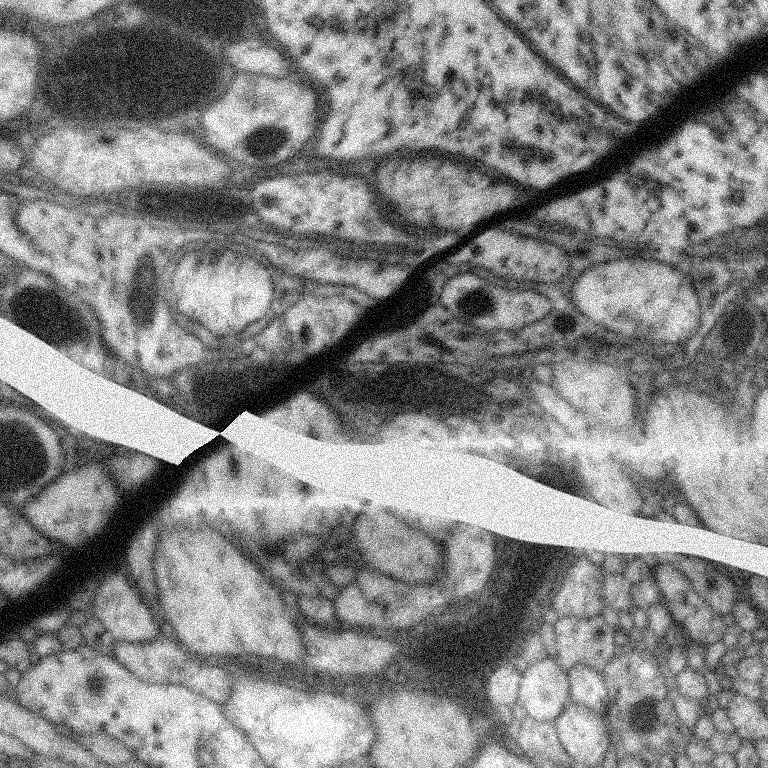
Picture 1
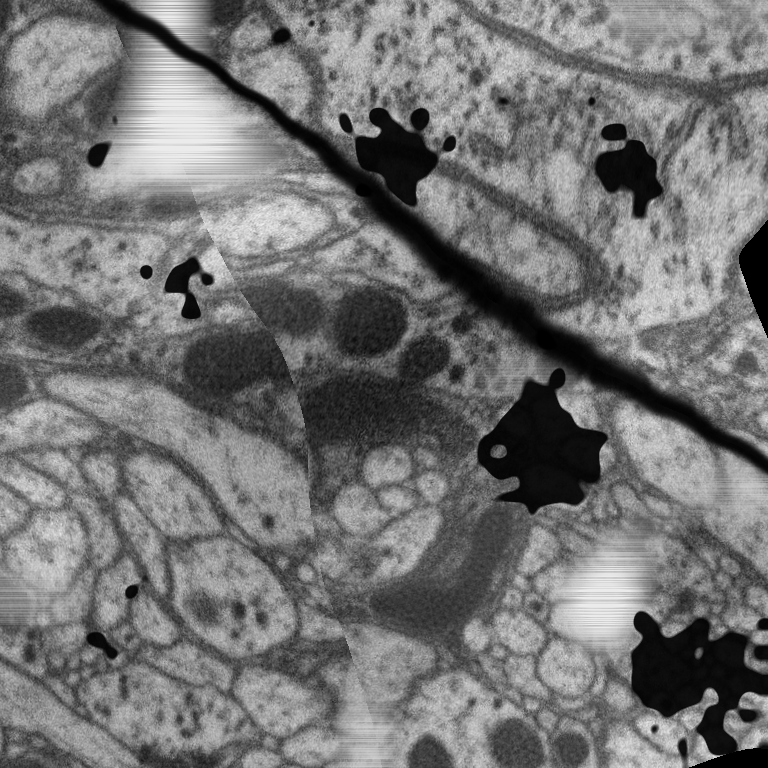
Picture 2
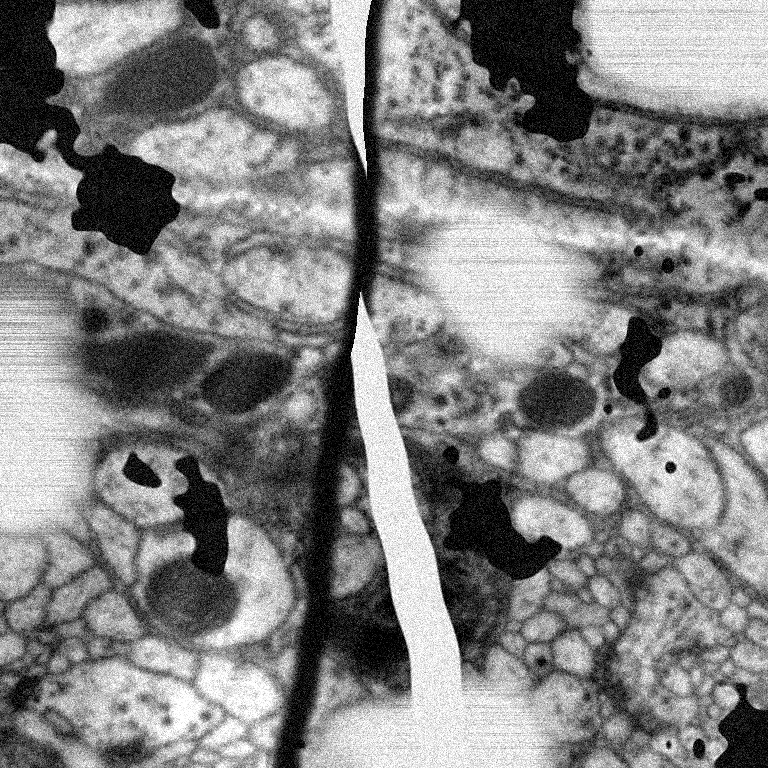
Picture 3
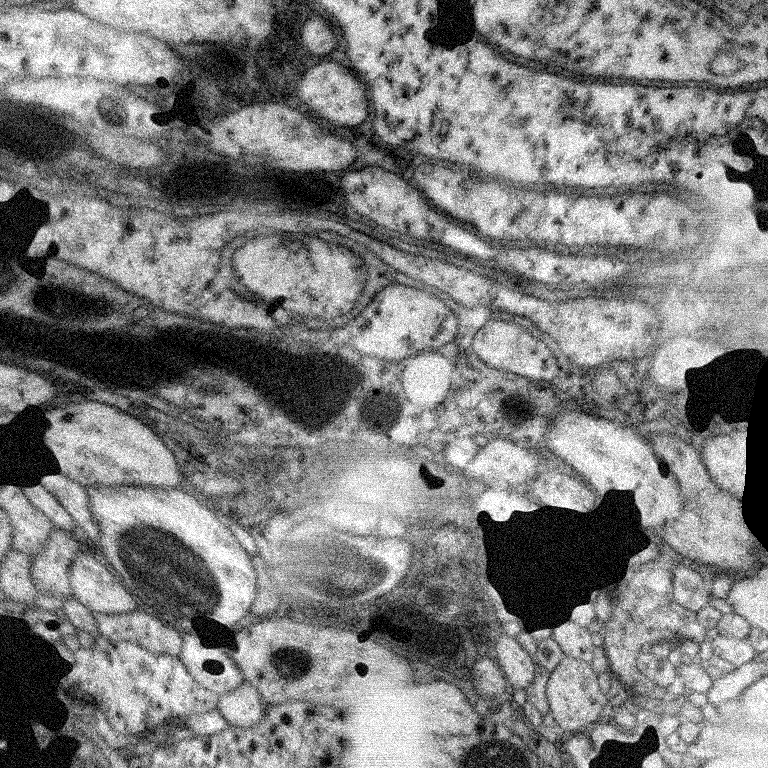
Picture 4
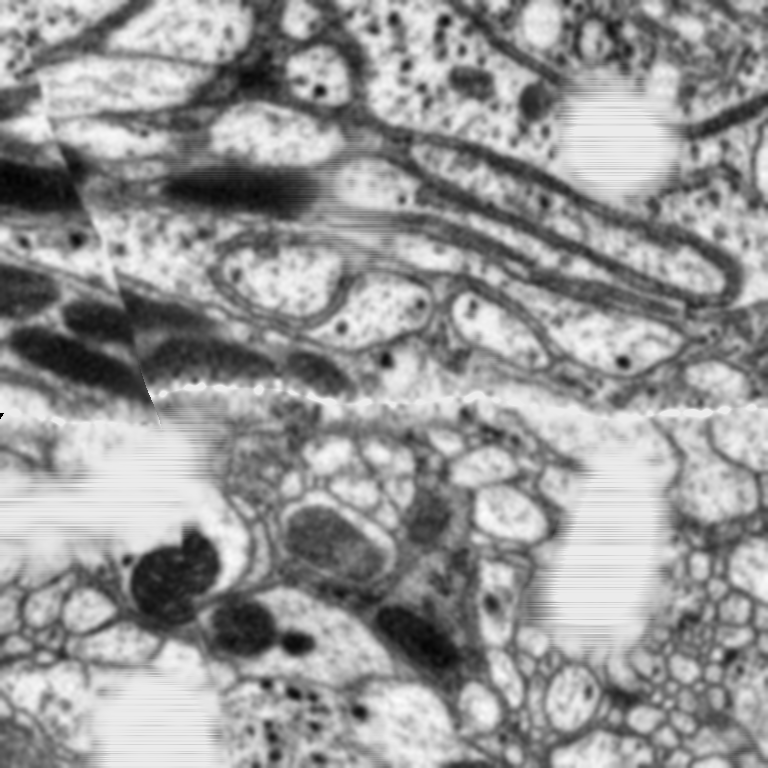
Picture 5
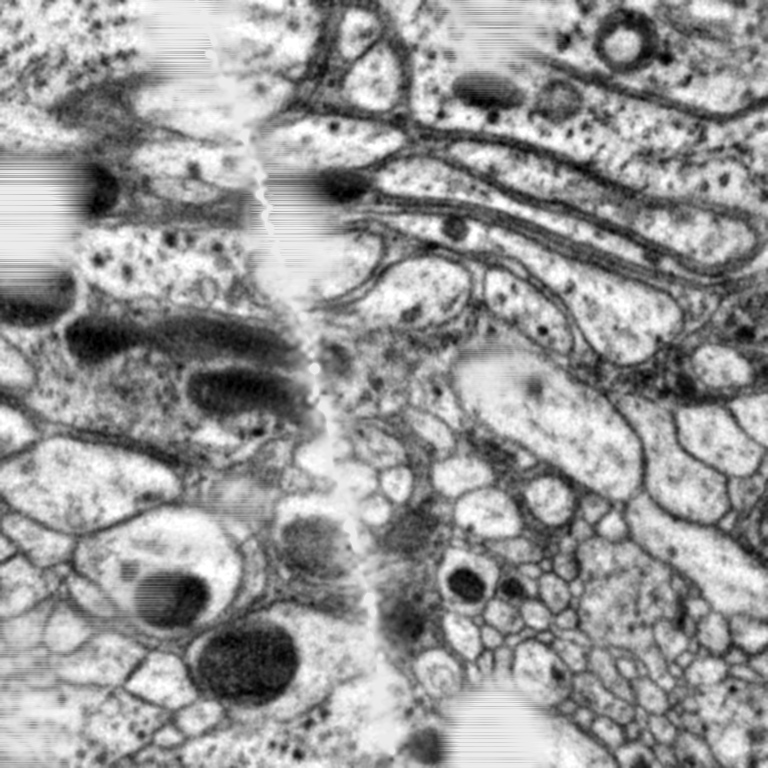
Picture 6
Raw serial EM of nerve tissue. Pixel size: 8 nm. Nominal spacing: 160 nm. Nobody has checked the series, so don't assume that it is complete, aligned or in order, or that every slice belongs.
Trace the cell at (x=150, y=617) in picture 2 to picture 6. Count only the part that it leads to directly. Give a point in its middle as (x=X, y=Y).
(x=67, y=633)

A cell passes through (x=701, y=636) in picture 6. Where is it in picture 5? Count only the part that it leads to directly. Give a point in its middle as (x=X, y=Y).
(x=735, y=608)

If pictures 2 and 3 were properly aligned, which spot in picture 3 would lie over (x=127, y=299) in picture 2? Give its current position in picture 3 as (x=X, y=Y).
(x=138, y=299)

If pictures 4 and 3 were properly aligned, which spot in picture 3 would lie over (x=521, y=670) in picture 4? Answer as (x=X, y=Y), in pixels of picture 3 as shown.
(x=498, y=676)

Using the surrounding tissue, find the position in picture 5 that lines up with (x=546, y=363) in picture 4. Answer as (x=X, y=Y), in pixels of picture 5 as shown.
(x=533, y=352)

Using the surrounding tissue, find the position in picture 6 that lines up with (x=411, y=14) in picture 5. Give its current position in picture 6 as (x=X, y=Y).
(x=428, y=25)

